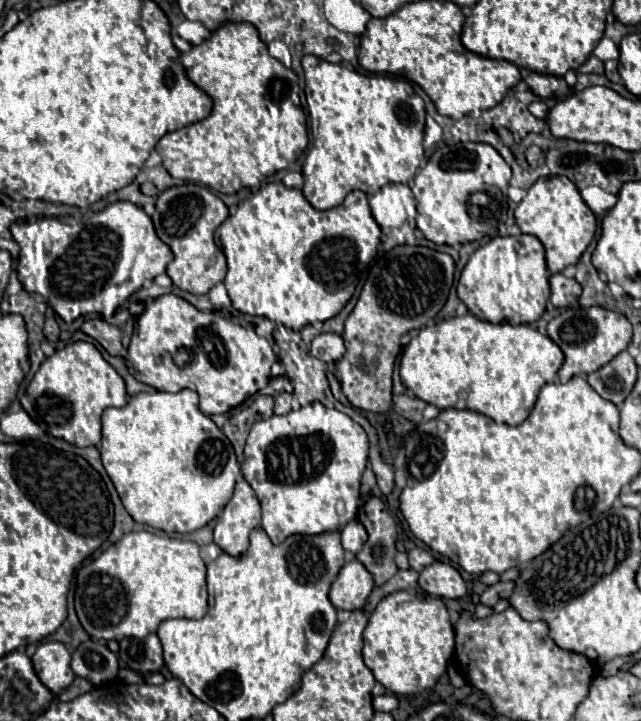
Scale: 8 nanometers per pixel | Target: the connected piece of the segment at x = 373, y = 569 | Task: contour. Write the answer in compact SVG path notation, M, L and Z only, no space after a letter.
M373 496L369 502L363 504L363 508L359 512L359 520L363 520L363 524L367 524L369 540L355 554L355 558L371 572L375 586L385 584L397 572L395 522L393 522L391 514L387 512L383 500L377 496Z

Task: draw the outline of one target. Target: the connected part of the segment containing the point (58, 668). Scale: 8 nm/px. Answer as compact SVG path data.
M43 642L33 654L33 666L39 680L55 696L75 680L71 670L71 654L63 642Z

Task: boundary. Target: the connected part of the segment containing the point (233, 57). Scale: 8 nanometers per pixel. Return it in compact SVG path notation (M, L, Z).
M221 24L199 46L191 48L189 52L181 52L179 62L183 64L187 78L211 96L213 110L205 120L169 132L157 142L155 150L161 154L163 166L173 178L205 184L221 194L235 194L239 188L259 186L263 178L285 170L307 148L307 120L299 100L297 74L287 70L277 58L269 54L267 44L259 38L259 32L253 24Z

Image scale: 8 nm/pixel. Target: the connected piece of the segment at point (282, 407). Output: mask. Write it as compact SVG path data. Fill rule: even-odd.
M283 392L275 396L275 414L287 414L291 410L291 394Z

